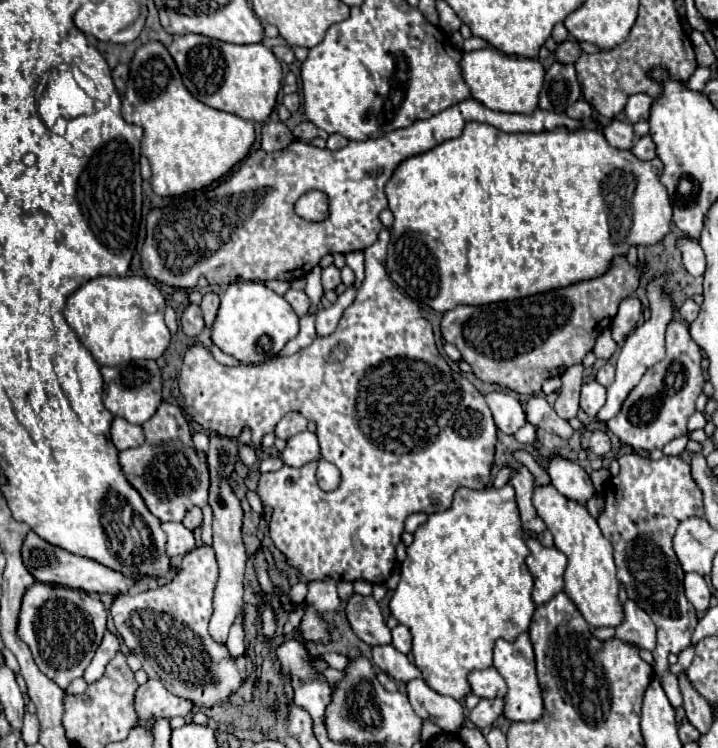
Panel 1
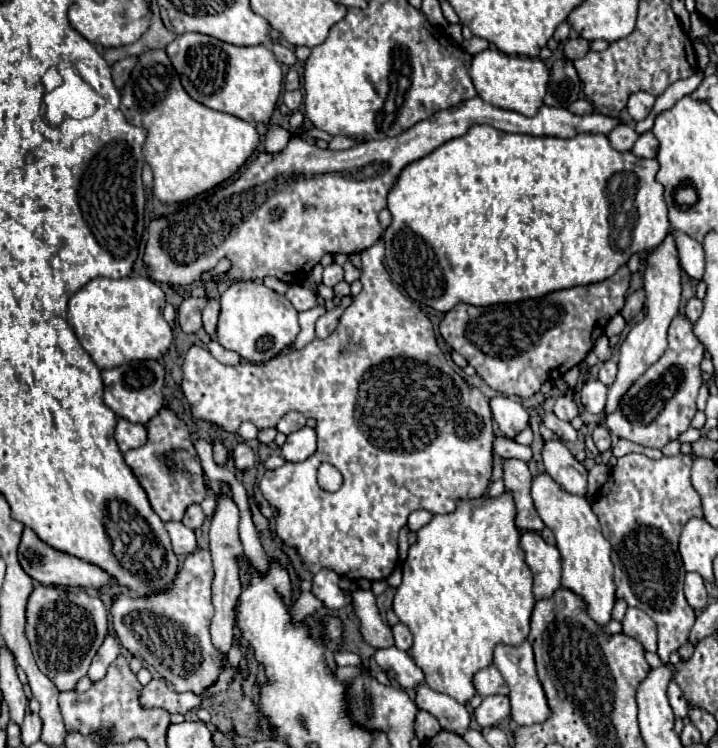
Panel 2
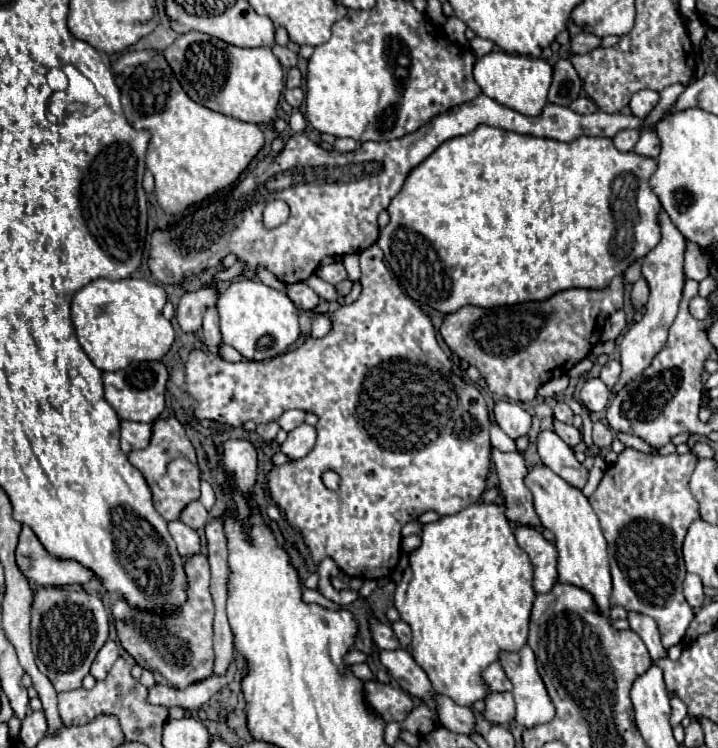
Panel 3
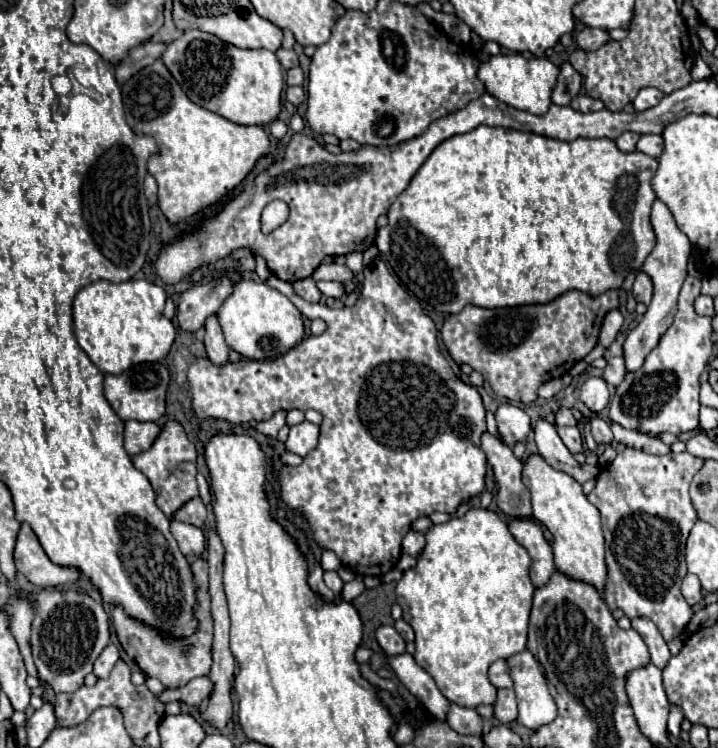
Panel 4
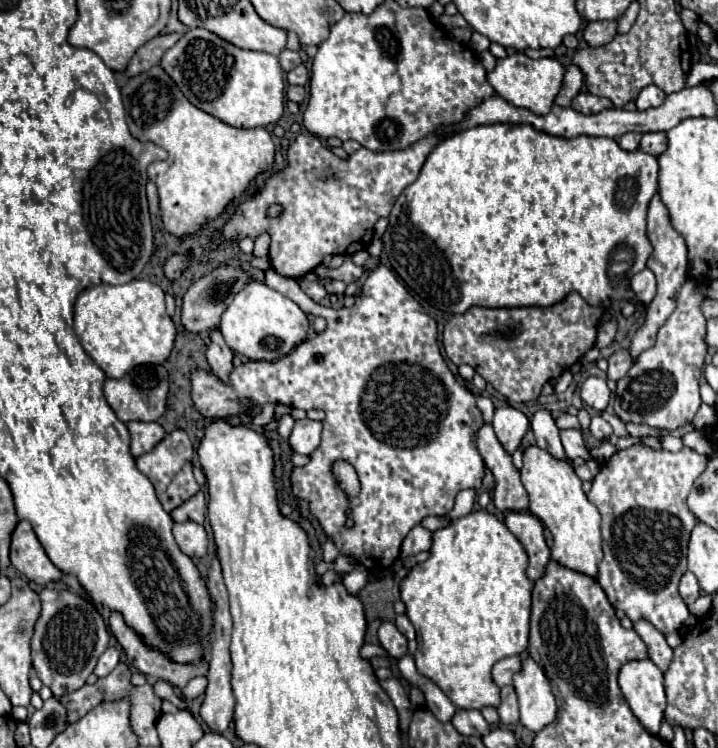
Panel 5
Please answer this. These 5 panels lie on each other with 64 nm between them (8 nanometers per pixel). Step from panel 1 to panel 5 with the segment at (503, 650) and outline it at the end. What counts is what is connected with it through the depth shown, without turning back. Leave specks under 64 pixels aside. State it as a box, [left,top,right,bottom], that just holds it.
[514,656,556,732]

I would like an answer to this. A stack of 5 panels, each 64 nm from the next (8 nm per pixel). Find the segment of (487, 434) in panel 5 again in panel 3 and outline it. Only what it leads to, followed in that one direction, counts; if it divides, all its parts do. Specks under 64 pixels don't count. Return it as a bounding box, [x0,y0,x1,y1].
[492,450,540,528]

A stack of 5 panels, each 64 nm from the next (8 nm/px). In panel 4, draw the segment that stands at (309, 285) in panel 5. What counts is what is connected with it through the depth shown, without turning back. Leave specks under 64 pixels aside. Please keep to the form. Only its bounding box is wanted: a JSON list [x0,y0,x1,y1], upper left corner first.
[292,278,322,302]

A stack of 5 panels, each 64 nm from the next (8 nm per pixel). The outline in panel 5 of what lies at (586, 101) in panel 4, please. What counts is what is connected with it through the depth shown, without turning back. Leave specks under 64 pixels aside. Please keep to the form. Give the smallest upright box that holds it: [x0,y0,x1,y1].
[572,92,612,114]

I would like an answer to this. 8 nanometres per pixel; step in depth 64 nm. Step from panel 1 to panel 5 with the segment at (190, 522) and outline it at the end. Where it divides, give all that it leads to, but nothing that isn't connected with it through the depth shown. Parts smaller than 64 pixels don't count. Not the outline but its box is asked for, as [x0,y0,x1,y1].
[172,492,206,524]

